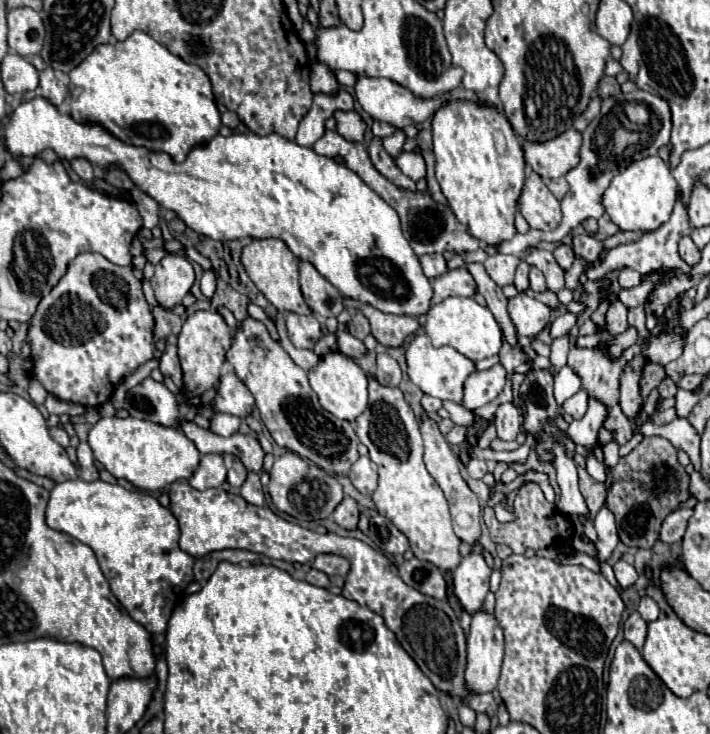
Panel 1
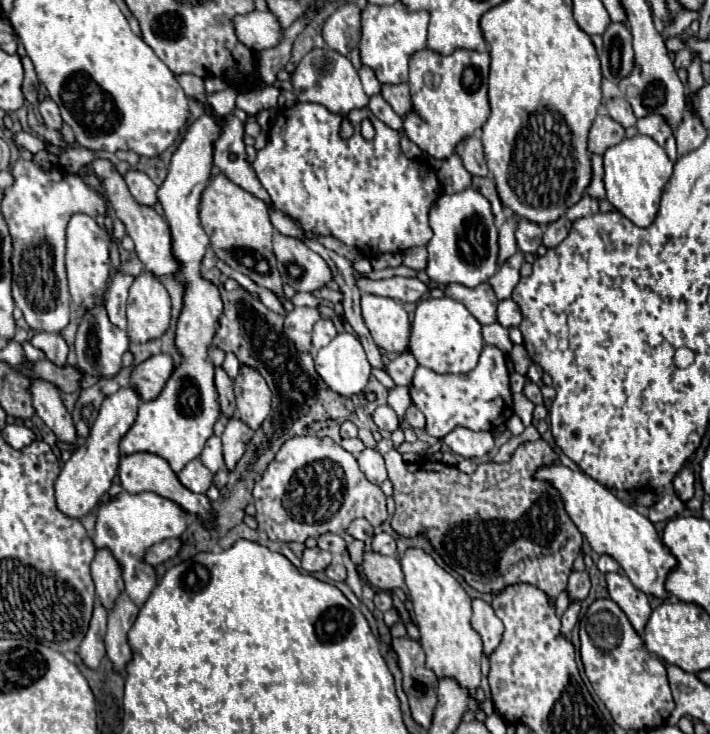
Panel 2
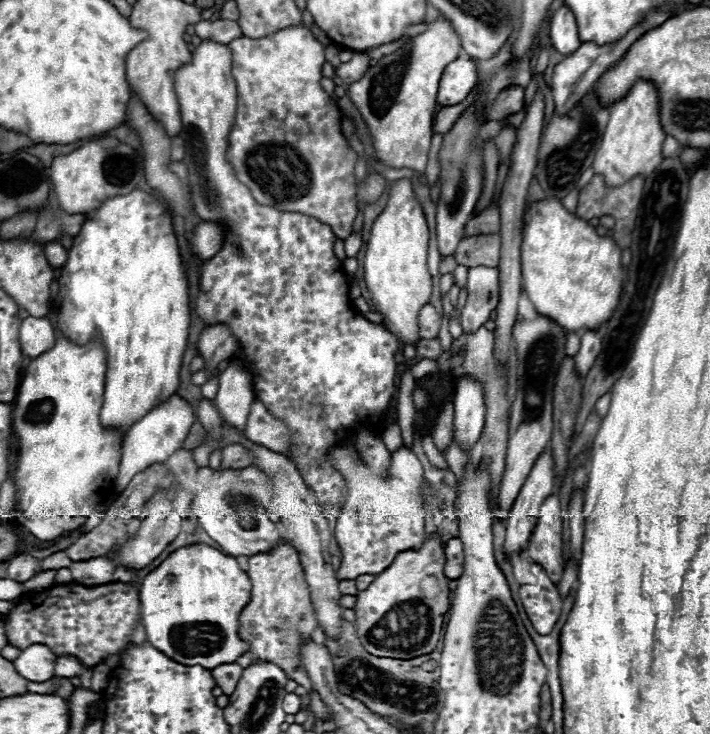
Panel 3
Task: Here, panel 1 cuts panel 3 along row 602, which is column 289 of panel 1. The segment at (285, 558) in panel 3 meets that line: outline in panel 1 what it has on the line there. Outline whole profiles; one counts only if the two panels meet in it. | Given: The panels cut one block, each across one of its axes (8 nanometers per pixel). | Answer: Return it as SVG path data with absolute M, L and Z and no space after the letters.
M254 238L250 244L242 248L240 262L248 274L248 278L256 284L256 288L264 294L264 298L274 304L280 312L294 312L294 314L310 314L312 310L304 302L298 284L298 264L300 260L290 252L290 248L280 238Z

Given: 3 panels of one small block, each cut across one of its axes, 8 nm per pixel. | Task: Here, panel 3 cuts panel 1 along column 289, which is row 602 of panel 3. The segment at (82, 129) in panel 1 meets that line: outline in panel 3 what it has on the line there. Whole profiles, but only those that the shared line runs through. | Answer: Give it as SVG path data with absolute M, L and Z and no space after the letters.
M204 542L184 546L168 554L168 558L144 578L138 598L142 626L146 630L148 642L178 664L216 668L218 664L234 662L248 650L248 644L238 638L236 620L242 608L250 602L250 578L232 556L224 556Z

